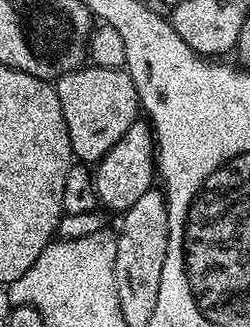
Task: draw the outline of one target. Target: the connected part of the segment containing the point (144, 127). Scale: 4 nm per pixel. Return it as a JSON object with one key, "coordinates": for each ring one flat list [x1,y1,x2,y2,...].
{"coordinates":[[138,118,130,126,130,130,126,130,126,134,122,134,122,138,118,138,118,142,114,142,114,146,110,146,108,153,95,165,96,199,110,211,116,212,115,214,122,214,130,206,134,206,134,202,138,202,142,194,152,189,157,176,156,137,151,123,147,119]]}

